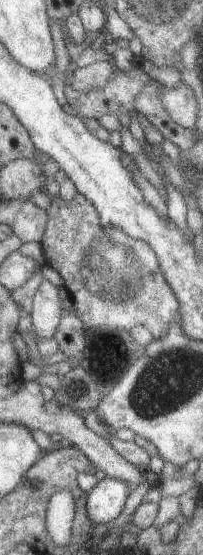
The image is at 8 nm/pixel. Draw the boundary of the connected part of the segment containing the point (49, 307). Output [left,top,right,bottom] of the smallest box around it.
[30,279,61,338]

